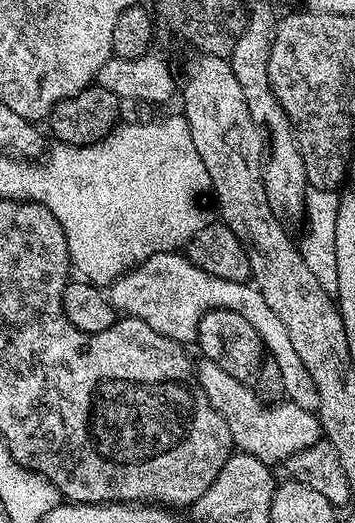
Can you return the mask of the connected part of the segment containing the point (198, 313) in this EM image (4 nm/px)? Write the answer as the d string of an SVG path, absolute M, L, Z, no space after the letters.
M182 252L153 254L147 262L139 262L133 270L127 270L110 283L108 297L123 315L144 320L144 324L160 332L160 336L168 336L173 342L183 344L193 343L197 339L198 325L207 310L227 310L244 316L244 320L256 328L265 353L276 360L284 376L286 398L305 410L317 407L318 393L314 390L312 376L308 376L308 368L304 368L300 356L296 356L296 348L292 348L292 339L280 321L280 316L268 308L258 287L249 281L236 283L212 276L190 262Z

